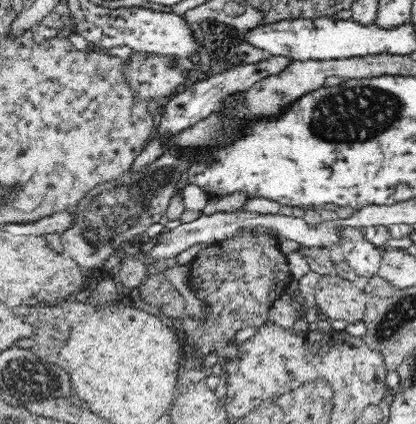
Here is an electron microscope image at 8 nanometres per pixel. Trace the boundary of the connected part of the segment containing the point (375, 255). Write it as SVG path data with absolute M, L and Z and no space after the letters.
M362 227L343 228L340 248L345 255L345 262L358 276L373 280L378 274L382 261L382 249L376 248L366 240Z

